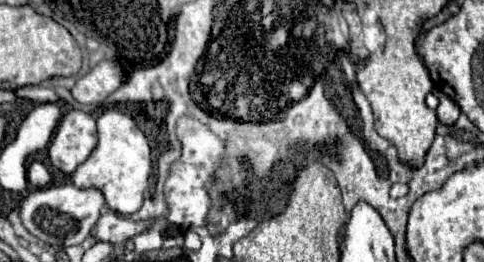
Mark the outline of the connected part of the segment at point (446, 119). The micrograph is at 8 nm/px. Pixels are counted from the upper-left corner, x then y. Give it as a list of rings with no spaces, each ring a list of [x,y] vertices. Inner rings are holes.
[[[437,91],[437,97],[439,97],[439,107],[437,107],[437,117],[439,117],[439,123],[441,125],[453,125],[457,119],[459,119],[459,107],[443,93]]]

